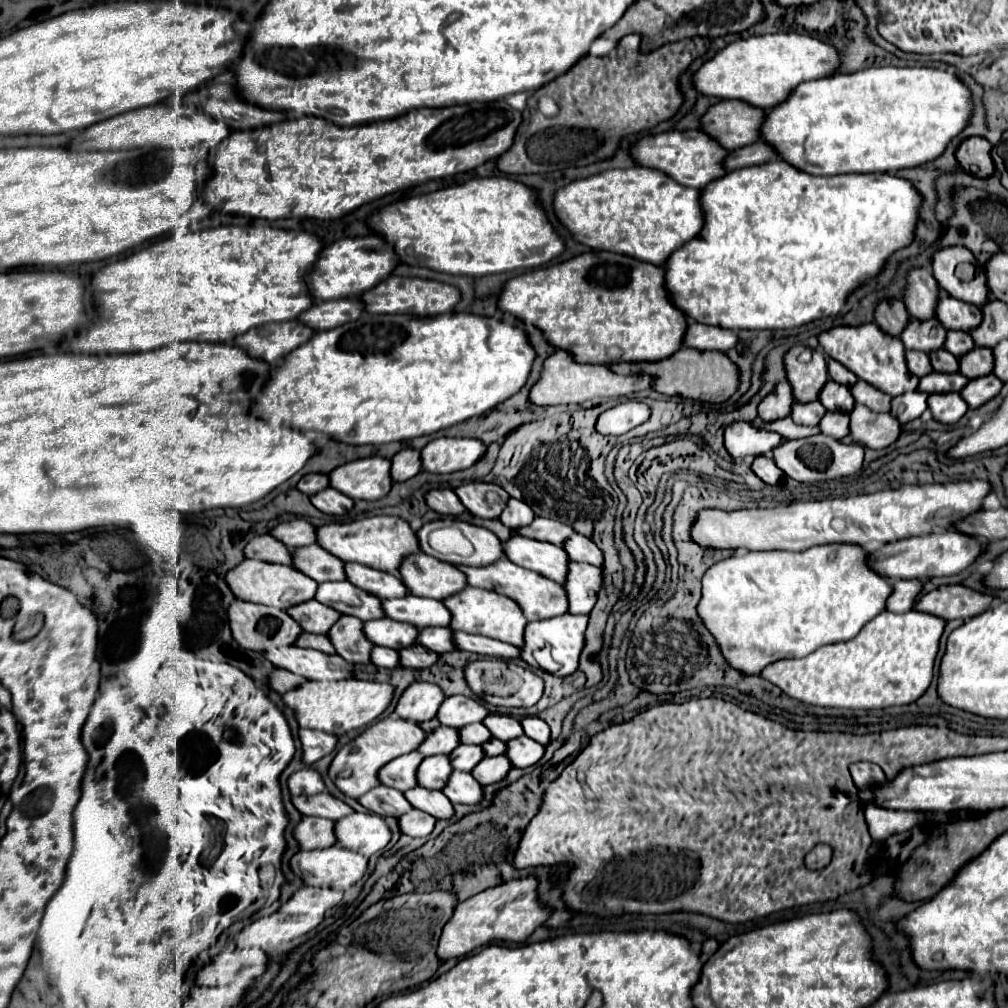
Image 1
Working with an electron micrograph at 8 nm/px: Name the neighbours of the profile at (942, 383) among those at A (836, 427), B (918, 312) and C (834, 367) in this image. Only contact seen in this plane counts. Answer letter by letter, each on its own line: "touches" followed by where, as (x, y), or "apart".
A: apart
B: apart
C: apart

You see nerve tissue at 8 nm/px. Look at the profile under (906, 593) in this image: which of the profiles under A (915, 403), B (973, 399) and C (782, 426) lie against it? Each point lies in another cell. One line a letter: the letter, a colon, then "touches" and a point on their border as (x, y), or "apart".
A: apart
B: apart
C: apart

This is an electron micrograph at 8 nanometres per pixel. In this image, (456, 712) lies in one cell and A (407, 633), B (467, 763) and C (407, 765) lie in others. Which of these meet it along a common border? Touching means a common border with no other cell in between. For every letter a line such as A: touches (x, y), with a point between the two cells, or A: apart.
A: apart
B: apart
C: apart

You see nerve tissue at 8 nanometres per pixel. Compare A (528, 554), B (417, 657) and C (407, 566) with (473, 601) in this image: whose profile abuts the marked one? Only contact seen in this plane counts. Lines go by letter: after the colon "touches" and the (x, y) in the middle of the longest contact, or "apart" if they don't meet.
A: apart
B: apart
C: touches (453, 594)

